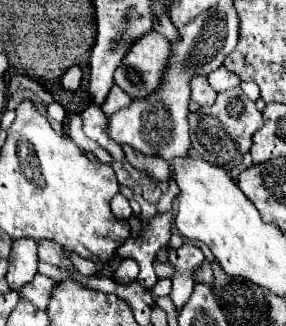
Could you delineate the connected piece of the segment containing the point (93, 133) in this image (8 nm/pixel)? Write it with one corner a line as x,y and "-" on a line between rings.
88,105
88,109
84,109
84,111
80,113
80,117
82,117
84,133
86,133
90,139
98,141
104,149
108,149
110,155
112,155
116,161
122,161
122,159
124,159
122,147
120,147
118,143
114,143
112,139
108,139
106,133
104,133
104,129
106,129
104,111
102,111
100,107
96,107
96,105

